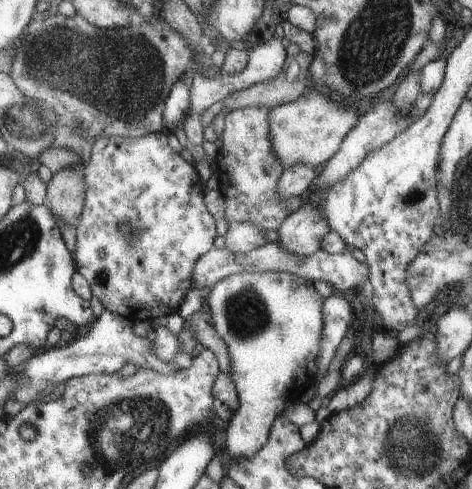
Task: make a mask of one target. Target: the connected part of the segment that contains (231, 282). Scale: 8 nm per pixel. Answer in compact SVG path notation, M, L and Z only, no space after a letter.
M263 271L263 272L239 272L229 274L225 278L215 282L208 290L204 291L204 305L205 313L209 319L211 326L215 328L217 336L227 344L227 352L229 352L229 364L231 364L231 376L230 380L234 383L235 391L237 392L237 397L239 398L239 408L235 410L235 414L231 416L231 420L228 421L227 432L225 434L225 450L227 450L226 455L228 459L234 458L249 458L253 456L257 450L260 450L263 445L269 440L269 432L273 422L277 418L277 414L283 412L285 408L285 402L289 396L293 396L293 392L301 386L307 386L307 380L311 384L313 380L313 374L318 372L318 366L315 366L315 356L319 356L321 347L319 346L319 340L322 340L323 333L323 318L322 318L322 308L321 302L324 298L321 298L313 286L311 286L311 281L306 278L301 278L299 275L294 275L290 272L283 271Z

